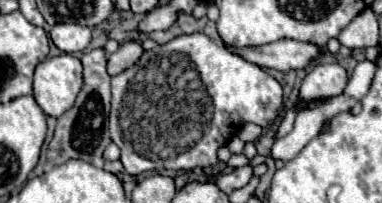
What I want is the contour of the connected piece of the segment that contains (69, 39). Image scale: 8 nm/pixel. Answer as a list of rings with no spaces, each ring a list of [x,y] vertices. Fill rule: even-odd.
[[[56,24],[50,30],[52,42],[68,54],[76,54],[88,48],[90,44],[90,28],[80,24]]]

